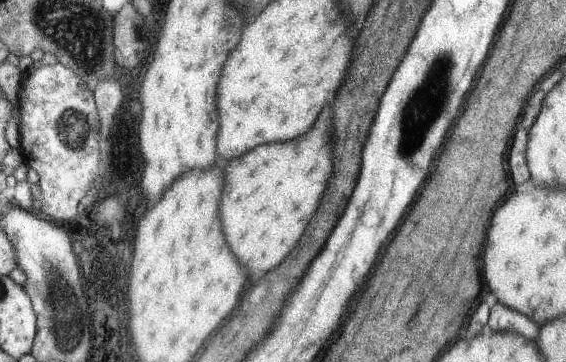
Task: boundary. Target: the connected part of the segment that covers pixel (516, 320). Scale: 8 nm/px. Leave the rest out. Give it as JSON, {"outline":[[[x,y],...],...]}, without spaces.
{"outline":[[[495,305],[491,309],[488,317],[489,329],[491,331],[509,331],[509,333],[521,333],[521,337],[537,337],[537,325],[533,325],[531,319],[503,307],[503,305]]]}

